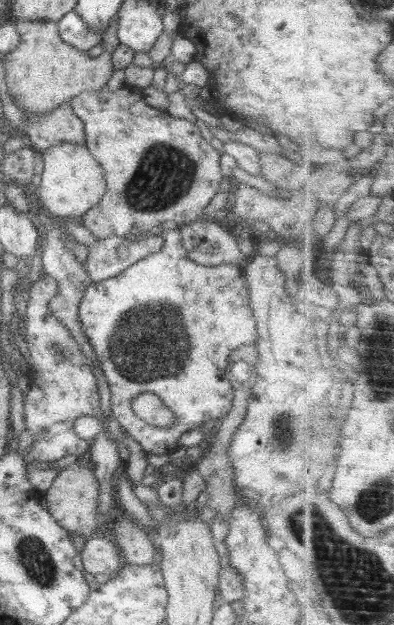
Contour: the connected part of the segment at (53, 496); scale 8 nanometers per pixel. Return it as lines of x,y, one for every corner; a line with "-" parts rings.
76,462
61,469
52,482
44,495
52,518
69,534
89,538
99,534
106,519
97,513
98,480
95,478
93,469
81,467

